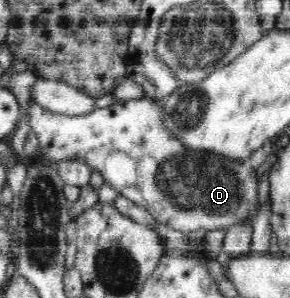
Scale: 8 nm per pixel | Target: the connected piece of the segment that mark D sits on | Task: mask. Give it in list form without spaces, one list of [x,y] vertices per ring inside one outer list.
[[[153,98],[131,99],[115,102],[106,108],[95,108],[91,113],[70,116],[51,112],[39,104],[31,104],[26,111],[27,122],[39,140],[38,151],[47,157],[47,165],[62,159],[79,158],[89,166],[101,171],[103,181],[139,207],[145,208],[157,222],[170,225],[173,229],[190,232],[198,229],[215,231],[230,225],[243,225],[257,213],[257,187],[259,179],[251,164],[230,163],[218,155],[203,150],[185,148],[185,144],[166,129],[161,103]]]

